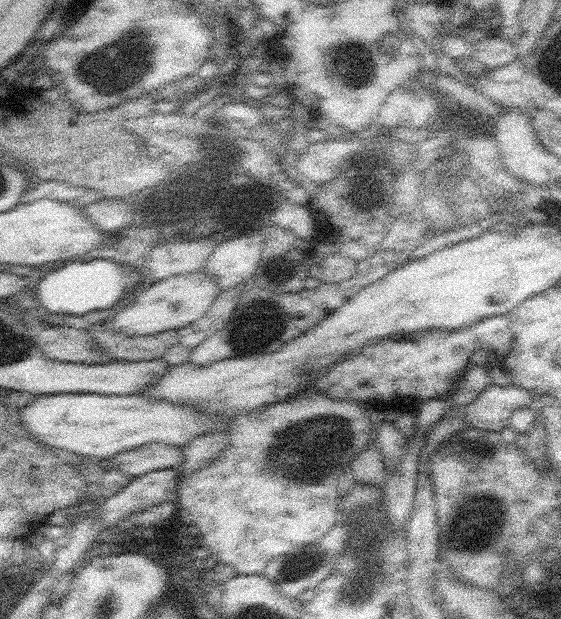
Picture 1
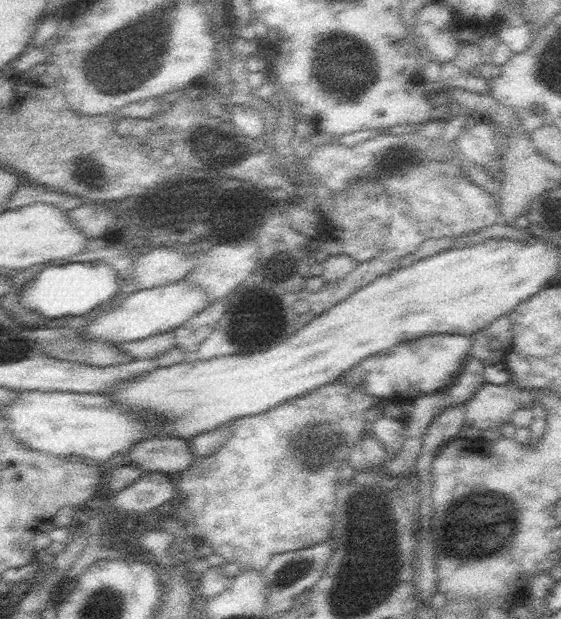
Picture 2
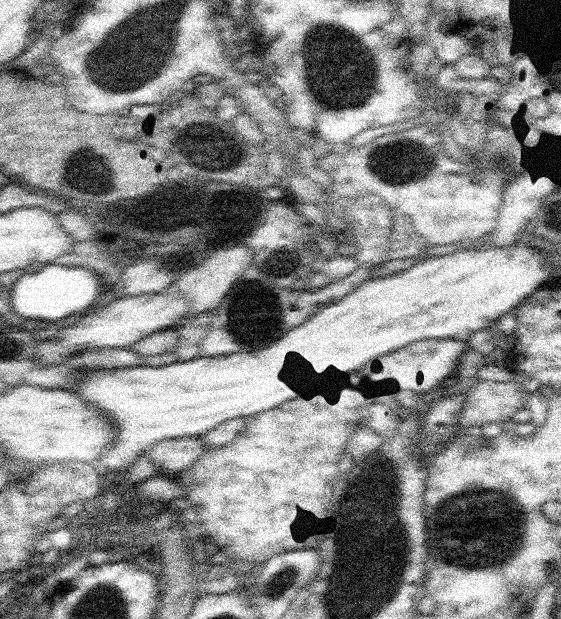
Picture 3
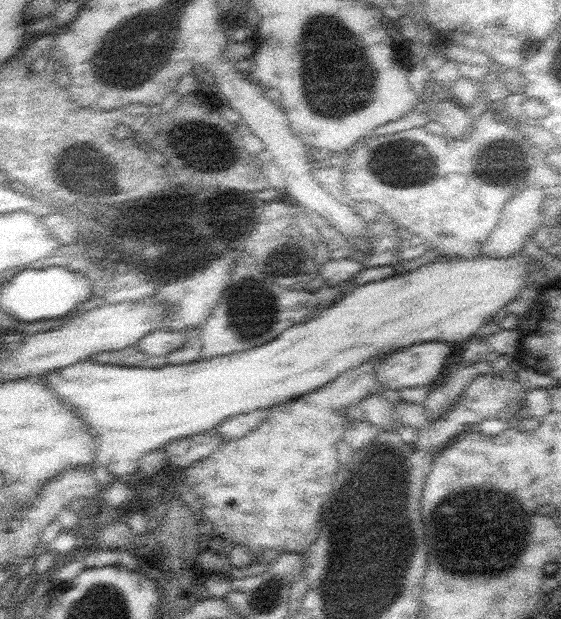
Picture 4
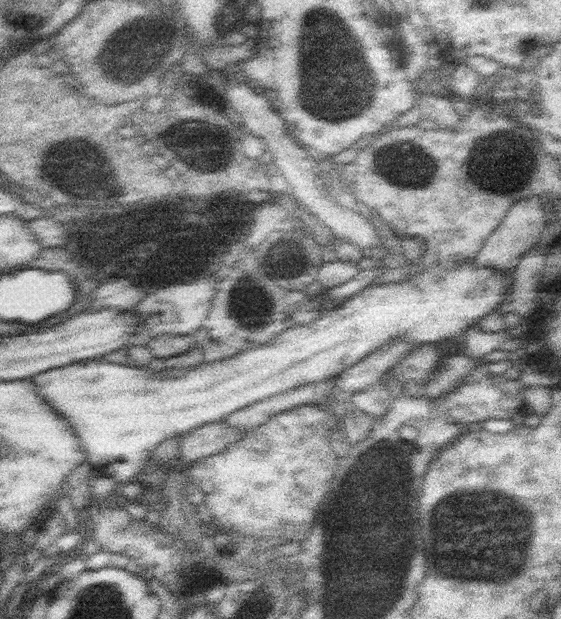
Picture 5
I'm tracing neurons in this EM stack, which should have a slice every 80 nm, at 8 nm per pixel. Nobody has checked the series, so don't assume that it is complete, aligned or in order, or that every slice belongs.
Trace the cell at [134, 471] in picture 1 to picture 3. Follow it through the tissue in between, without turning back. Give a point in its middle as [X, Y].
[177, 455]

